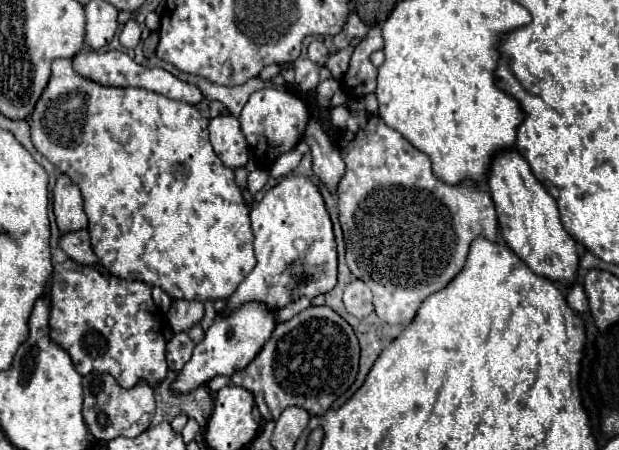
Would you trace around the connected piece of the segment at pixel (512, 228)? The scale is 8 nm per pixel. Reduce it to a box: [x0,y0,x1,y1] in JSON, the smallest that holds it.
[488,151,580,283]

